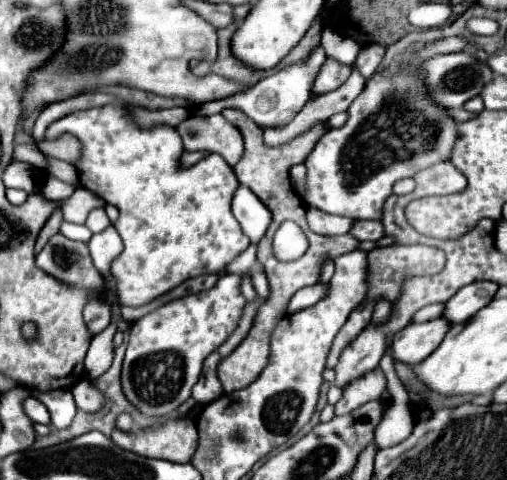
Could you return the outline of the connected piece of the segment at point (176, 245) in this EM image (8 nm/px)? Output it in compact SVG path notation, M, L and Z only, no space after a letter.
M125 103L79 113L75 111L55 121L45 131L45 139L55 139L63 133L73 133L83 145L83 155L77 163L81 185L119 209L115 229L123 239L123 251L111 263L111 275L117 281L118 300L122 306L145 305L191 277L219 273L231 259L247 249L249 237L243 233L239 221L231 213L231 199L239 181L233 167L227 165L221 155L213 153L191 167L181 167L181 155L185 149L177 131L165 125L149 131L139 129L129 119Z

